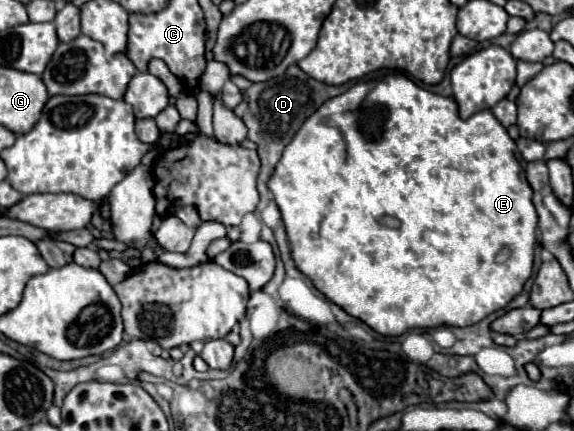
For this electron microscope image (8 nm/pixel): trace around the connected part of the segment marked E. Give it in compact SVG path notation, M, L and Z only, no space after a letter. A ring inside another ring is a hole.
M389 73L383 81L373 81L375 99L369 103L369 83L361 81L347 89L345 93L331 97L305 119L301 129L293 135L293 141L283 149L281 159L277 161L267 187L273 193L273 199L281 211L281 219L285 225L291 259L295 267L305 273L311 283L325 293L327 299L343 307L349 315L367 323L373 331L389 337L403 335L409 329L433 329L433 327L467 327L475 325L493 311L503 309L515 295L521 293L523 283L529 279L533 269L533 247L537 241L537 213L533 207L533 191L525 179L525 171L521 169L519 161L515 159L515 141L507 135L507 129L493 117L489 109L475 113L469 119L461 119L457 111L457 103L451 97L441 97L415 85L403 73ZM381 215L391 215L401 221L399 229L383 227L377 219ZM507 247L509 257L507 261L499 263L495 257L499 251Z

